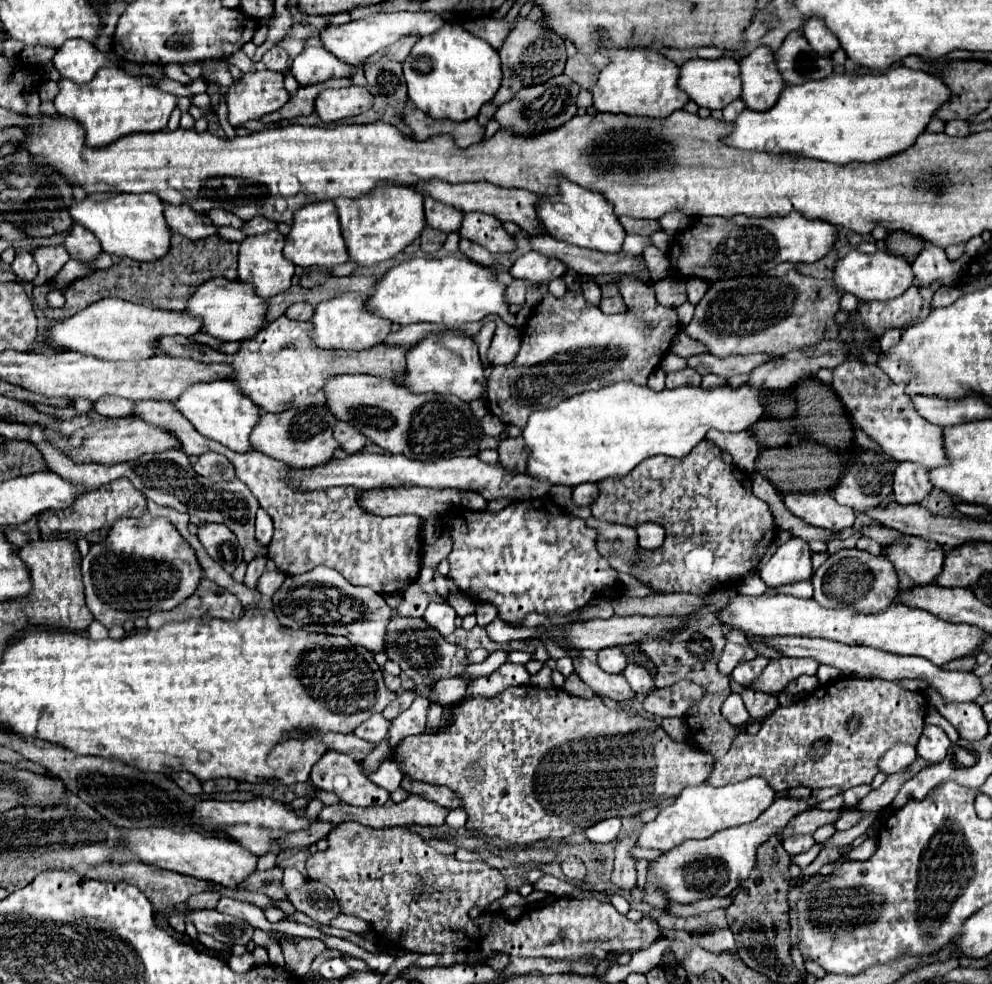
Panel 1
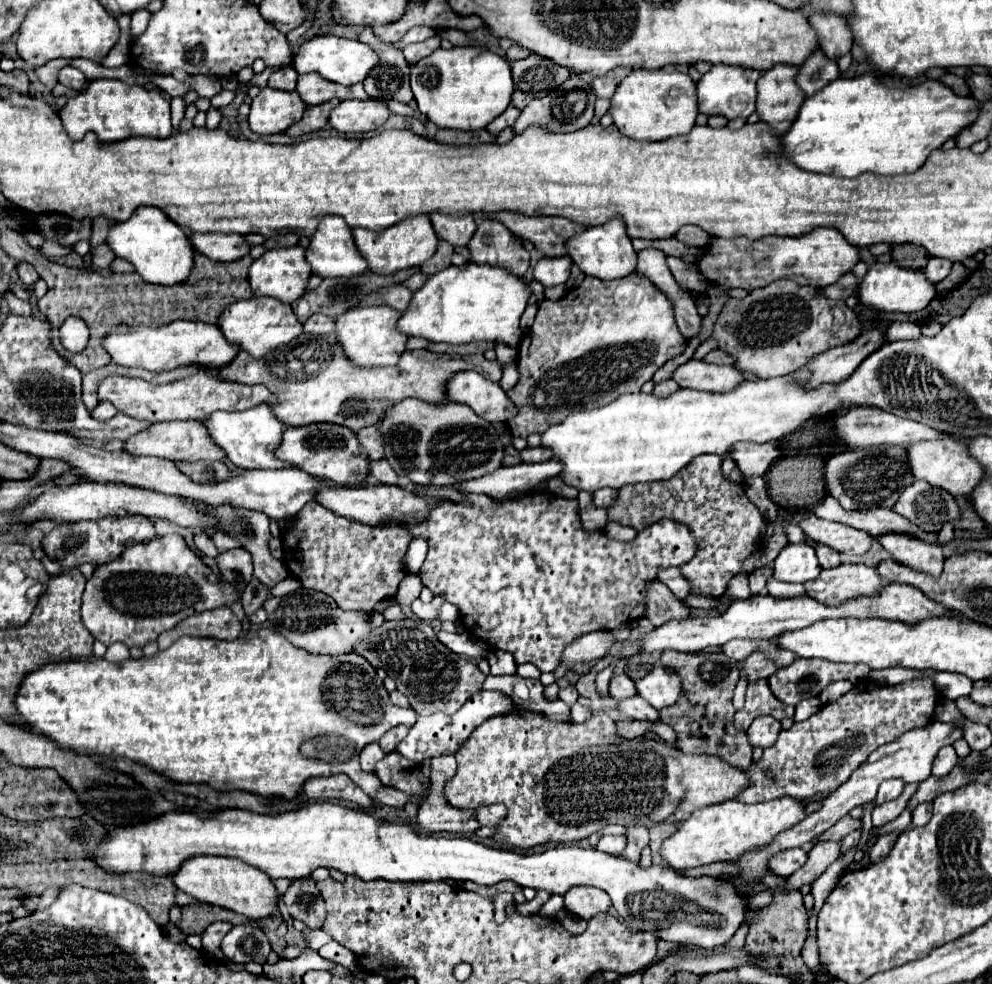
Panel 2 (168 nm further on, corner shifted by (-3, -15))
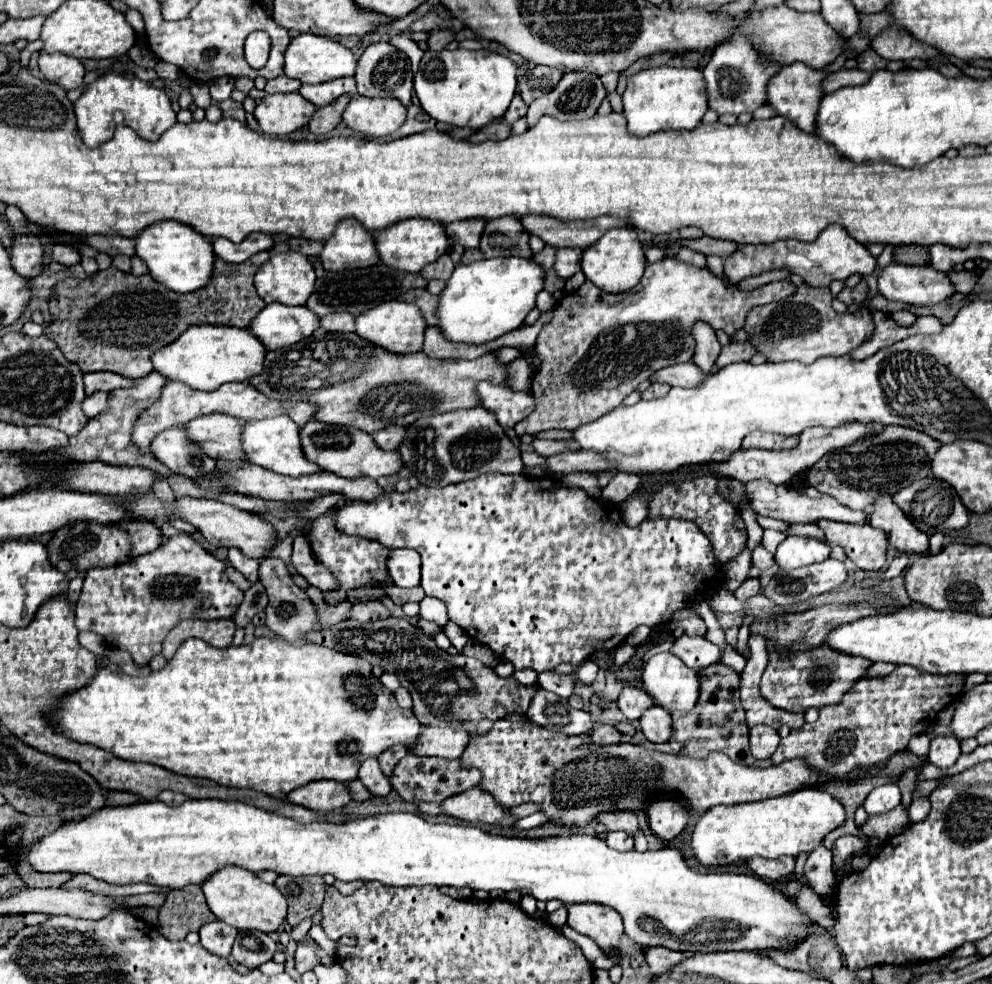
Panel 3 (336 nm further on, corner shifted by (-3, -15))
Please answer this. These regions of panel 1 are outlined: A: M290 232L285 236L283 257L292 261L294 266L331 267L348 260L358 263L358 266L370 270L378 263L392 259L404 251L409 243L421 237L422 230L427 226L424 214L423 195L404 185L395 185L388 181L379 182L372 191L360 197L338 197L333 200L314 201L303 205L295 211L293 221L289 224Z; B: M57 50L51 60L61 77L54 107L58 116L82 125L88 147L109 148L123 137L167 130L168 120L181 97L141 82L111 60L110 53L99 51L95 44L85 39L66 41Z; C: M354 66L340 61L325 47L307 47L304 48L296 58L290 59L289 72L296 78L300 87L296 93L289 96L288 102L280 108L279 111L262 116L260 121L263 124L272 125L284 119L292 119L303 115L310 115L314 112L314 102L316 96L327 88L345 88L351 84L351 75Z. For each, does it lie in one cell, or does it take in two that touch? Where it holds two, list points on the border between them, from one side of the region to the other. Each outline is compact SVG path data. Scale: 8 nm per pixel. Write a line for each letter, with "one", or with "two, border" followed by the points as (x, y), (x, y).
A: two, border (333, 200), (341, 237), (349, 259)
B: two, border (117, 65), (102, 66), (86, 83), (77, 83), (61, 78)
C: two, border (349, 78), (346, 76), (331, 78), (323, 82), (300, 86)

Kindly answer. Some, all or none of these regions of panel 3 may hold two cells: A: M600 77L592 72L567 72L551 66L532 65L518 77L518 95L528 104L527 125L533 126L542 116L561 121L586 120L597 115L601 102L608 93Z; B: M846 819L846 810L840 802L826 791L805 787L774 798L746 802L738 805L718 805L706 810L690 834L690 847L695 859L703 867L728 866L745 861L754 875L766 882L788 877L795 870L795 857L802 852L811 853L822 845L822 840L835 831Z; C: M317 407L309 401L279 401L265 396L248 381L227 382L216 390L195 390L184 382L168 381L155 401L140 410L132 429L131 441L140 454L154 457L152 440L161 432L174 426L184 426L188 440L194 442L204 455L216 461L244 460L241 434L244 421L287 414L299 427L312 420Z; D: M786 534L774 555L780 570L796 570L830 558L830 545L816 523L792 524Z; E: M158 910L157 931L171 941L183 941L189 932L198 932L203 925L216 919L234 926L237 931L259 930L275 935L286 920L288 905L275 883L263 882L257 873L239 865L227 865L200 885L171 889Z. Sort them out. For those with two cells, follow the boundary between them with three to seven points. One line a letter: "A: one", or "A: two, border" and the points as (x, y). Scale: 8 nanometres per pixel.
A: two, border (564, 73), (549, 91), (533, 99), (528, 104)
B: two, border (794, 857), (788, 854), (778, 855), (774, 858), (753, 856), (745, 861)
C: two, border (243, 421), (225, 413), (213, 412), (193, 417), (183, 425)
D: two, border (787, 535), (798, 534), (814, 537), (826, 543)
E: two, border (200, 885), (200, 890), (208, 908), (217, 918)

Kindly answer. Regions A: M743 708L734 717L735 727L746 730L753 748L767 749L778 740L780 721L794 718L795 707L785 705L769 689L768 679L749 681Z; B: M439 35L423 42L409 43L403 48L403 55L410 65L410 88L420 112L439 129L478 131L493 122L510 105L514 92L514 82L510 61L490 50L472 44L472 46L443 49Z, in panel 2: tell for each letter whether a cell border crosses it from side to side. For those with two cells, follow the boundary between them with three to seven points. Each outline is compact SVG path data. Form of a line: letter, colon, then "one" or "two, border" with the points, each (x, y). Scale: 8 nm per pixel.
A: two, border (779, 721), (770, 715), (759, 715), (748, 726), (746, 731)
B: two, border (440, 47), (425, 55), (410, 65)

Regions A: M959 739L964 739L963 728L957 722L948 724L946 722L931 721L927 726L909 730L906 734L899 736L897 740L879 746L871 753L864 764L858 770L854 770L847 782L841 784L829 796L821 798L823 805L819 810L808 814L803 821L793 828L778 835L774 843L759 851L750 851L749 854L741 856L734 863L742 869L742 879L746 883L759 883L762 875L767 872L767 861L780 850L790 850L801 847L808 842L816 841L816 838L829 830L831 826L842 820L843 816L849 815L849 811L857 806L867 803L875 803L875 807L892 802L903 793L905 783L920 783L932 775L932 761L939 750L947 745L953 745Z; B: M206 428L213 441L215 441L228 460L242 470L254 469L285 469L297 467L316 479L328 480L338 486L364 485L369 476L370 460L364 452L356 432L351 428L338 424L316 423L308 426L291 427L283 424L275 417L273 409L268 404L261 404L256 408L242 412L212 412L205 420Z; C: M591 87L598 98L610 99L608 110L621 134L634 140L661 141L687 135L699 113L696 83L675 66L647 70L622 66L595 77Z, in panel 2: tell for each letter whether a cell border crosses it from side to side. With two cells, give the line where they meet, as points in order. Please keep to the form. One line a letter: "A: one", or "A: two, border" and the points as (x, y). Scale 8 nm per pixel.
A: two, border (904, 783), (899, 778), (886, 779), (877, 788), (876, 794), (871, 800), (872, 802)
B: two, border (288, 426), (284, 430), (281, 441), (274, 453), (280, 459), (288, 461), (293, 466)
C: two, border (633, 70), (618, 84), (611, 98)

